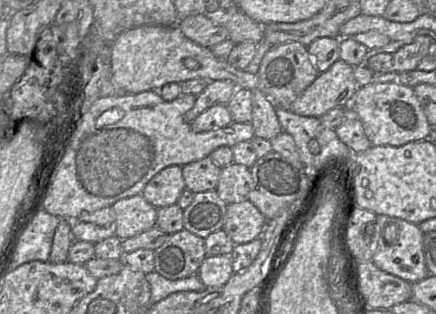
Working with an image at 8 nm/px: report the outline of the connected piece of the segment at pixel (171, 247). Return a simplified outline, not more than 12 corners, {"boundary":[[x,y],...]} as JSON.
{"boundary":[[182,229],[155,251],[170,280],[197,274],[205,240]]}

